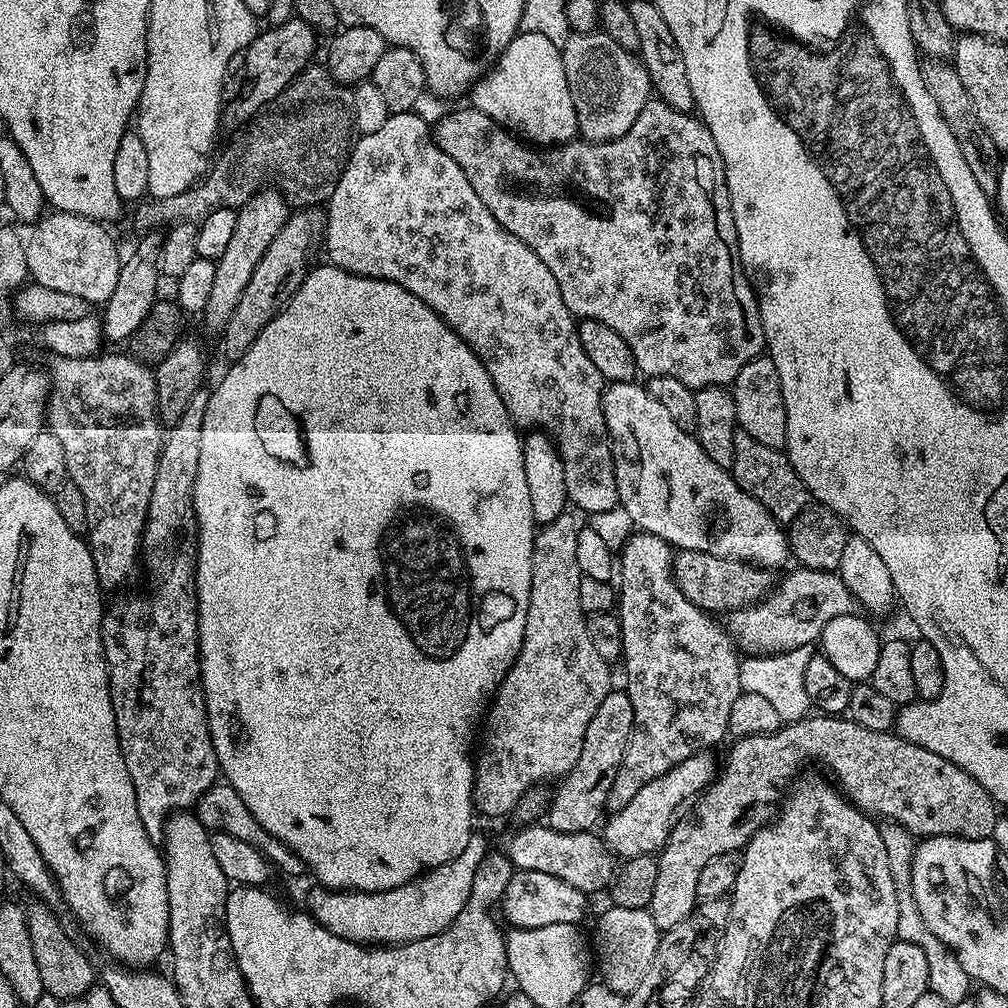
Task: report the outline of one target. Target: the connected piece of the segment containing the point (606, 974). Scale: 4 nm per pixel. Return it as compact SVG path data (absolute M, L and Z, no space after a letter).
M611 905L604 911L594 934L594 954L596 966L602 974L603 983L620 995L626 996L642 984L650 974L650 964L657 953L661 938L660 929L654 925L653 916L647 909L629 910L626 907Z

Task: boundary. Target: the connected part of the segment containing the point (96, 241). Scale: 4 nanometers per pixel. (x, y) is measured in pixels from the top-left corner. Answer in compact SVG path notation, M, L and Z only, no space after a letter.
M53 211L52 216L45 215L35 225L32 237L27 237L24 249L26 272L35 283L46 286L50 290L62 290L62 294L74 294L77 298L86 298L89 306L103 306L108 303L110 294L118 286L118 274L122 263L122 255L116 244L99 220L91 220L78 214Z

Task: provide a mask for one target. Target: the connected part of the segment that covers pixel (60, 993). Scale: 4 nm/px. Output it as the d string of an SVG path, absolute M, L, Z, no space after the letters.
M33 899L24 909L27 925L30 926L30 942L34 945L34 958L38 961L38 971L42 973L42 986L49 997L53 996L57 1002L77 1000L79 996L85 996L97 983L98 972L92 969L92 960L72 941L70 933L64 929L62 921L56 917L57 909L51 904L45 904L42 900Z

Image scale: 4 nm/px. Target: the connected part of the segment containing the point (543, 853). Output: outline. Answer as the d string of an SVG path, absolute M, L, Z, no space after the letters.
M533 822L515 829L517 832L508 840L506 855L513 869L521 872L551 874L562 878L570 886L585 894L600 892L609 887L614 875L614 853L595 831L559 832L544 822Z

